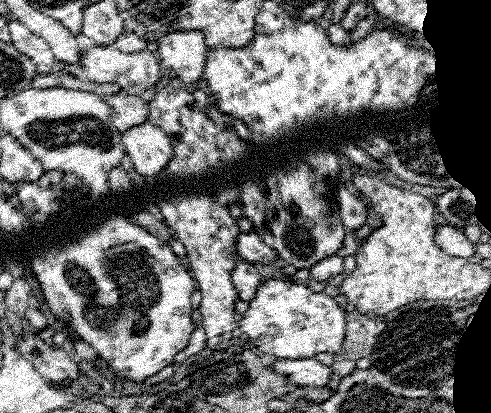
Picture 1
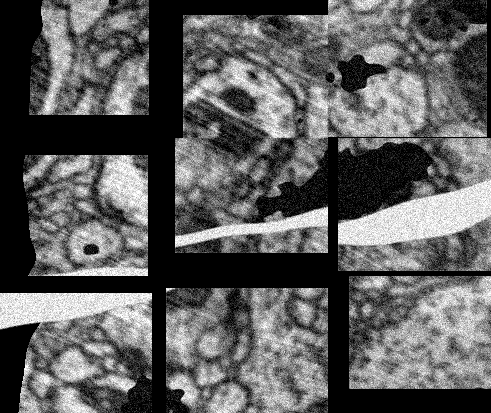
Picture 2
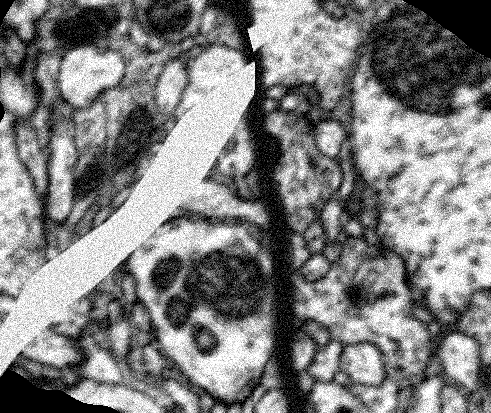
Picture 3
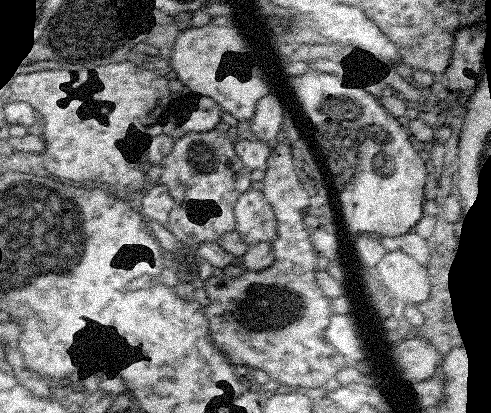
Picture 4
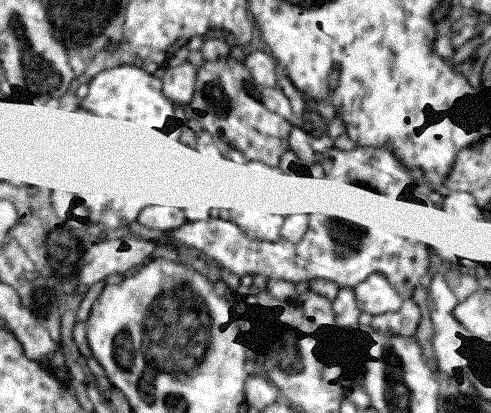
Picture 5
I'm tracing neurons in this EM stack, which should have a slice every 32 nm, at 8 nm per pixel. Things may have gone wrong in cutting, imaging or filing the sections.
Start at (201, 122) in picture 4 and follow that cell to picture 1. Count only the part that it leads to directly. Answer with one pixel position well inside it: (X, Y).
(322, 272)

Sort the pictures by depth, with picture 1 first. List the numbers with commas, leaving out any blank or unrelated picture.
1, 2, 3, 5, 4

